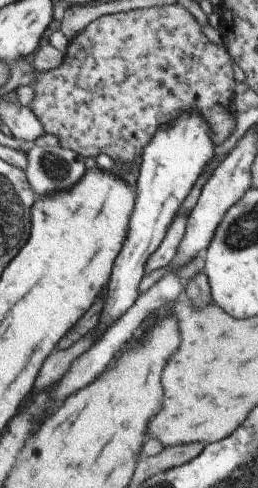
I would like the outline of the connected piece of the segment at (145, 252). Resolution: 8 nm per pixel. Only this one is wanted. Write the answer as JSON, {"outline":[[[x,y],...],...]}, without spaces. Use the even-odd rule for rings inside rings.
{"outline":[[[198,112],[182,114],[178,119],[162,126],[142,152],[143,161],[135,185],[135,202],[127,229],[123,249],[115,259],[115,267],[107,285],[107,303],[103,309],[99,333],[117,321],[125,309],[137,299],[137,287],[146,274],[148,258],[163,242],[182,202],[193,189],[205,166],[214,157],[214,143],[210,141],[210,126]]]}

